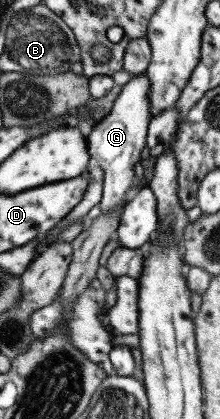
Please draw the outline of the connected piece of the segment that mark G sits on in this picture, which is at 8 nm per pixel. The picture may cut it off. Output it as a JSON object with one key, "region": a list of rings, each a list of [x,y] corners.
{"region":[[[146,73],[132,75],[130,81],[122,86],[120,95],[114,101],[108,116],[102,118],[92,129],[85,131],[88,153],[104,169],[103,194],[100,202],[101,213],[124,205],[133,196],[132,185],[136,178],[134,165],[140,161],[142,151],[147,145],[147,129],[154,116],[150,107],[150,81]]]}

